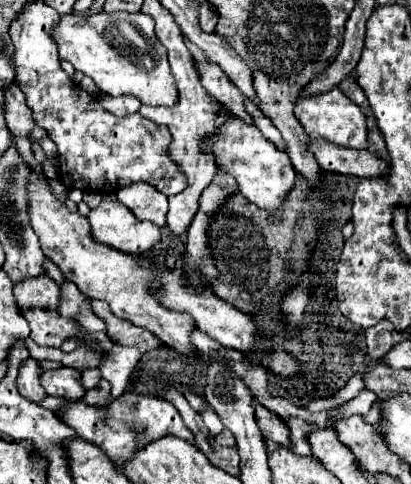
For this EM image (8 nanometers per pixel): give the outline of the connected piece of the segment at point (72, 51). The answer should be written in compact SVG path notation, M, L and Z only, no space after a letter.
M99 12L99 14L91 14L89 18L77 16L77 14L63 14L59 24L51 30L51 36L57 42L59 58L71 62L75 70L93 78L95 84L101 88L101 92L111 94L111 96L133 94L147 106L173 106L177 102L175 78L169 70L167 50L157 40L153 28L155 28L155 20L151 20L151 16L147 16L143 12L137 12L137 14Z

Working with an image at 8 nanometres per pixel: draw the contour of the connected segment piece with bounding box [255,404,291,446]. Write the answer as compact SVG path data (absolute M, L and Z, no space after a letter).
M257 404L255 406L255 418L257 418L261 434L265 438L269 438L271 442L275 442L279 446L291 446L291 436L289 436L287 424L283 420L279 420L273 412L269 412L267 408Z

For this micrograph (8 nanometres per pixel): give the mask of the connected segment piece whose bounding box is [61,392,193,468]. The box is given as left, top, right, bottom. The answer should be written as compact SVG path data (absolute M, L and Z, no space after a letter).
M125 392L121 394L113 404L109 404L107 408L95 408L95 406L87 406L81 400L63 406L61 412L61 420L71 426L77 436L81 436L83 440L89 440L93 444L97 444L99 448L103 448L107 452L107 456L111 456L111 460L121 468L121 464L131 458L131 454L135 450L139 450L143 444L157 440L161 436L173 434L179 438L185 438L187 442L193 442L193 434L191 430L183 424L177 408L163 400L163 398L153 398L153 396L141 396L135 392Z

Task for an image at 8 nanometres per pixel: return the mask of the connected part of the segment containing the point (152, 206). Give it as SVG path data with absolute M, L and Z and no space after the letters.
M135 182L117 192L117 200L125 204L139 220L151 220L157 226L167 222L167 196L147 182Z

